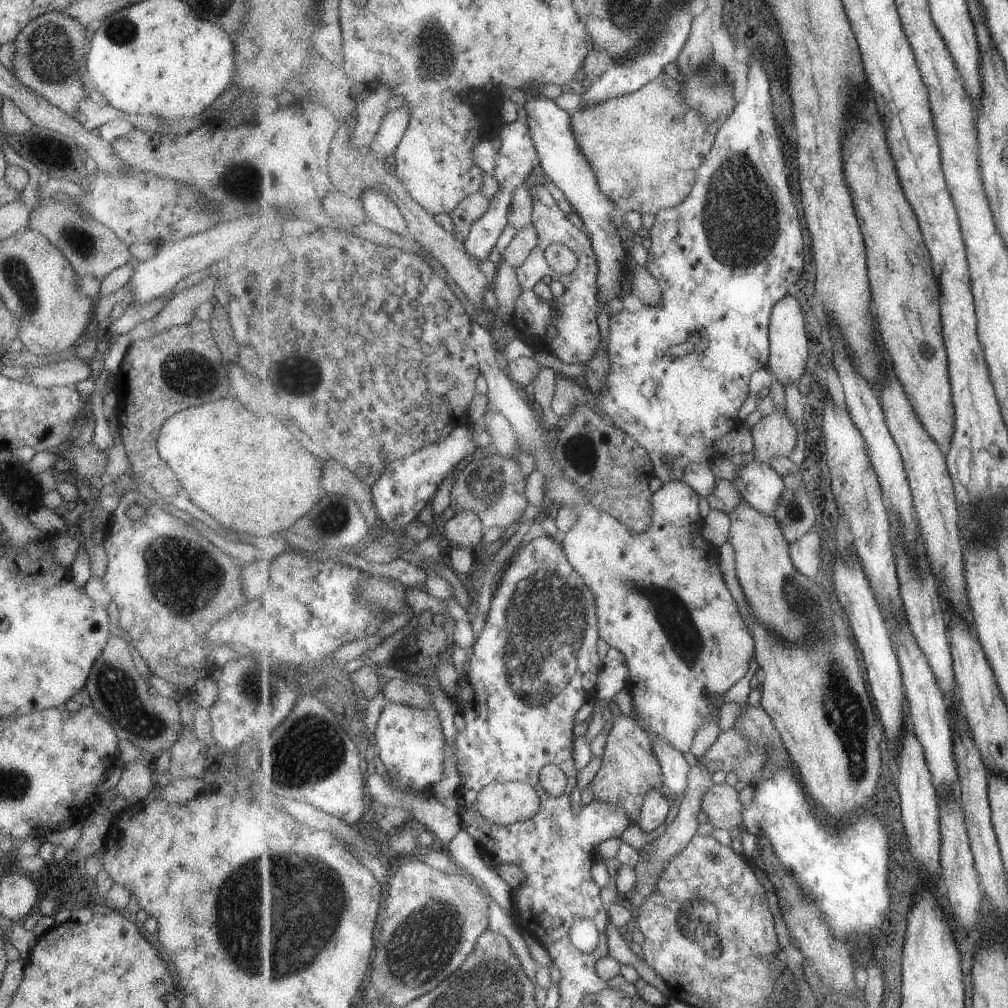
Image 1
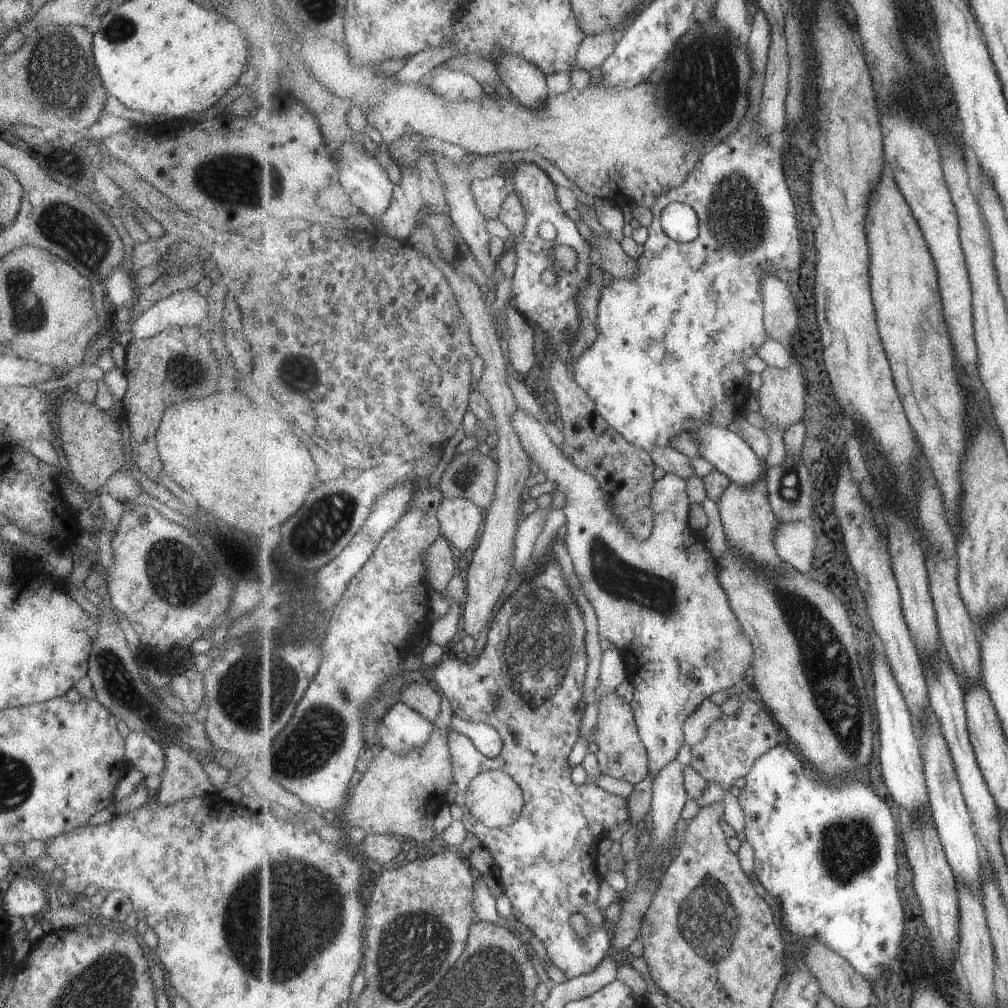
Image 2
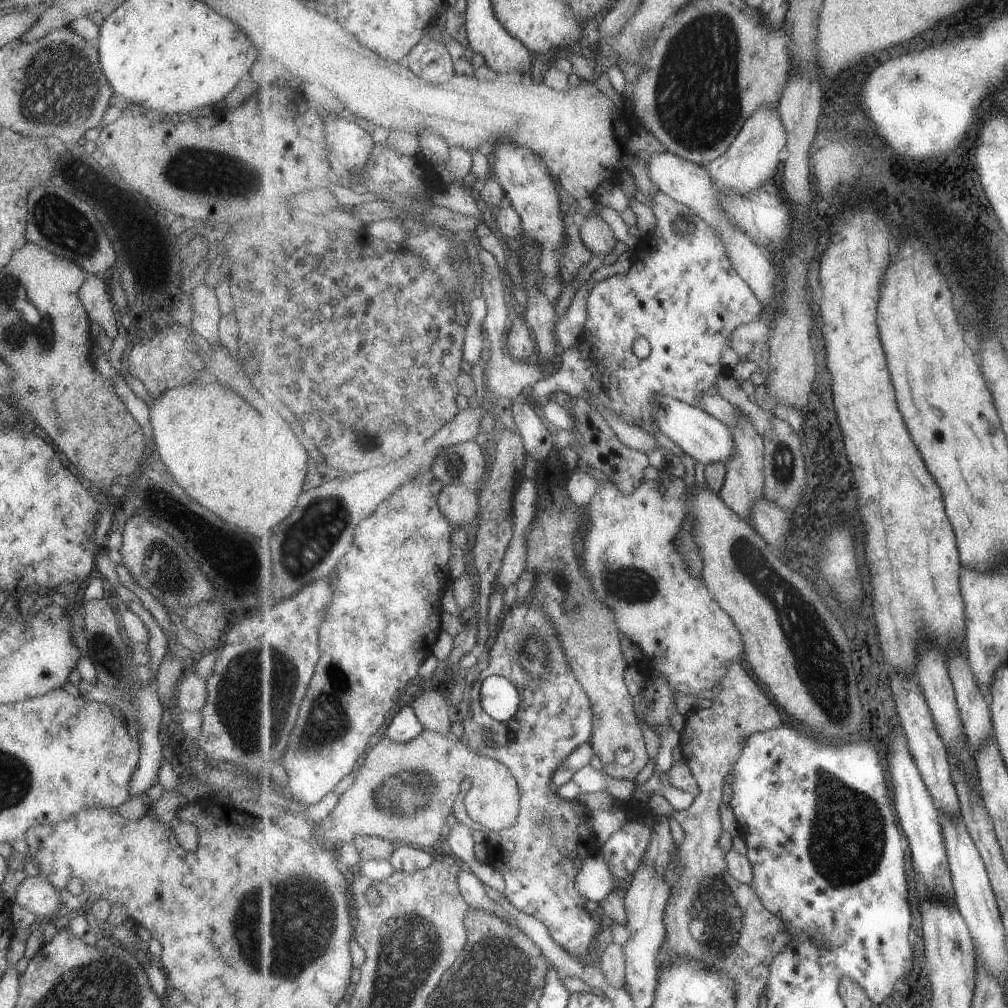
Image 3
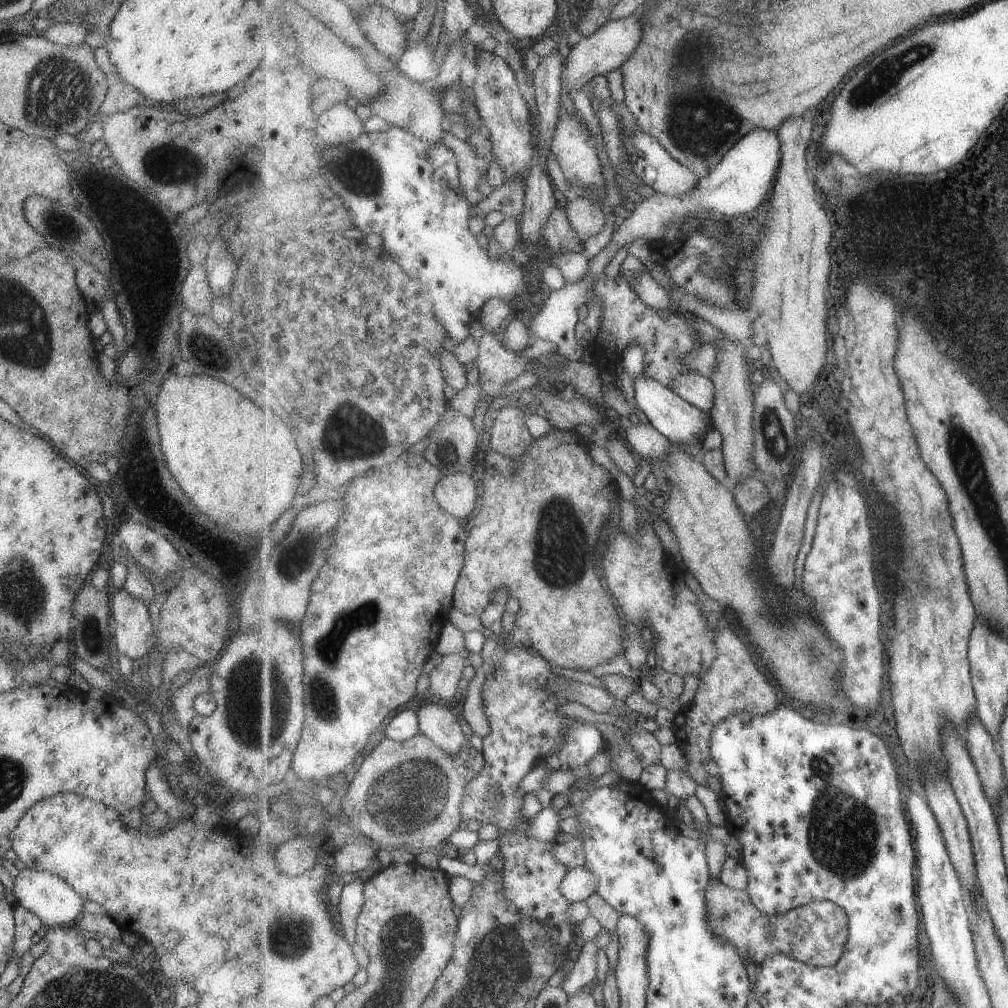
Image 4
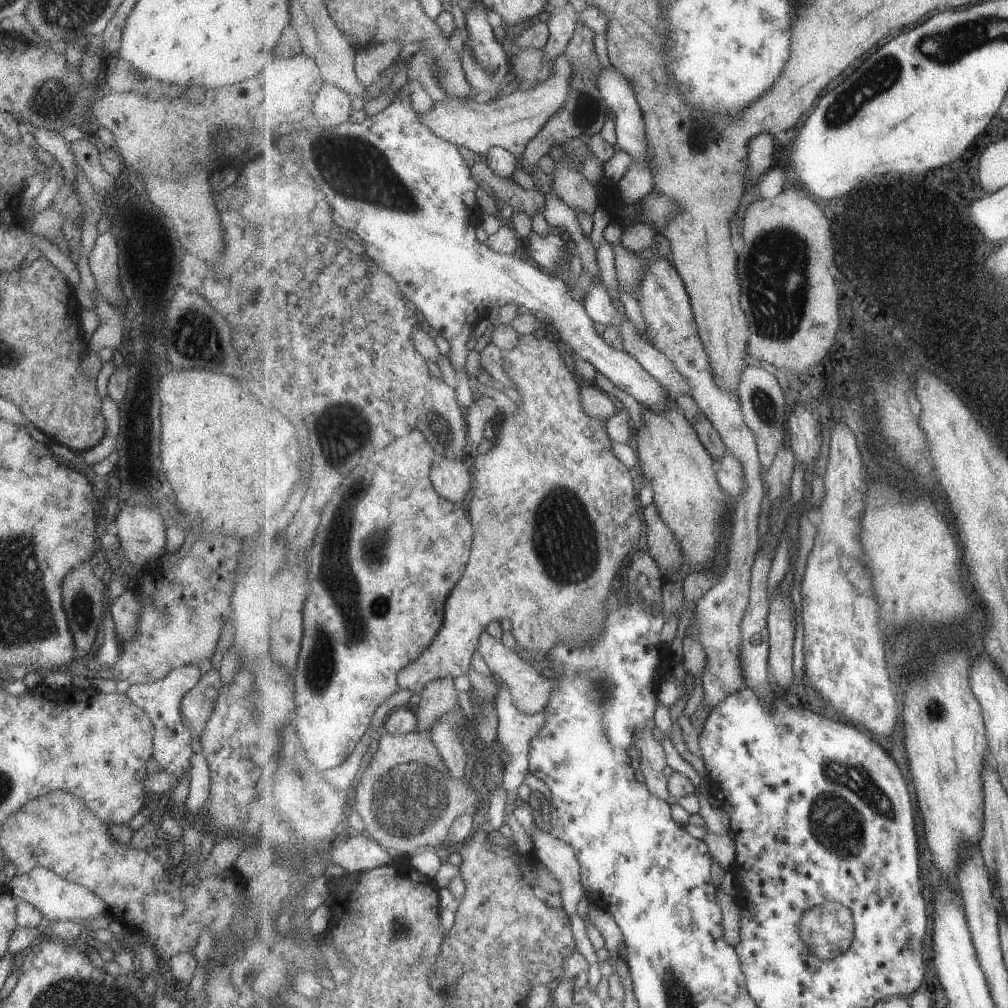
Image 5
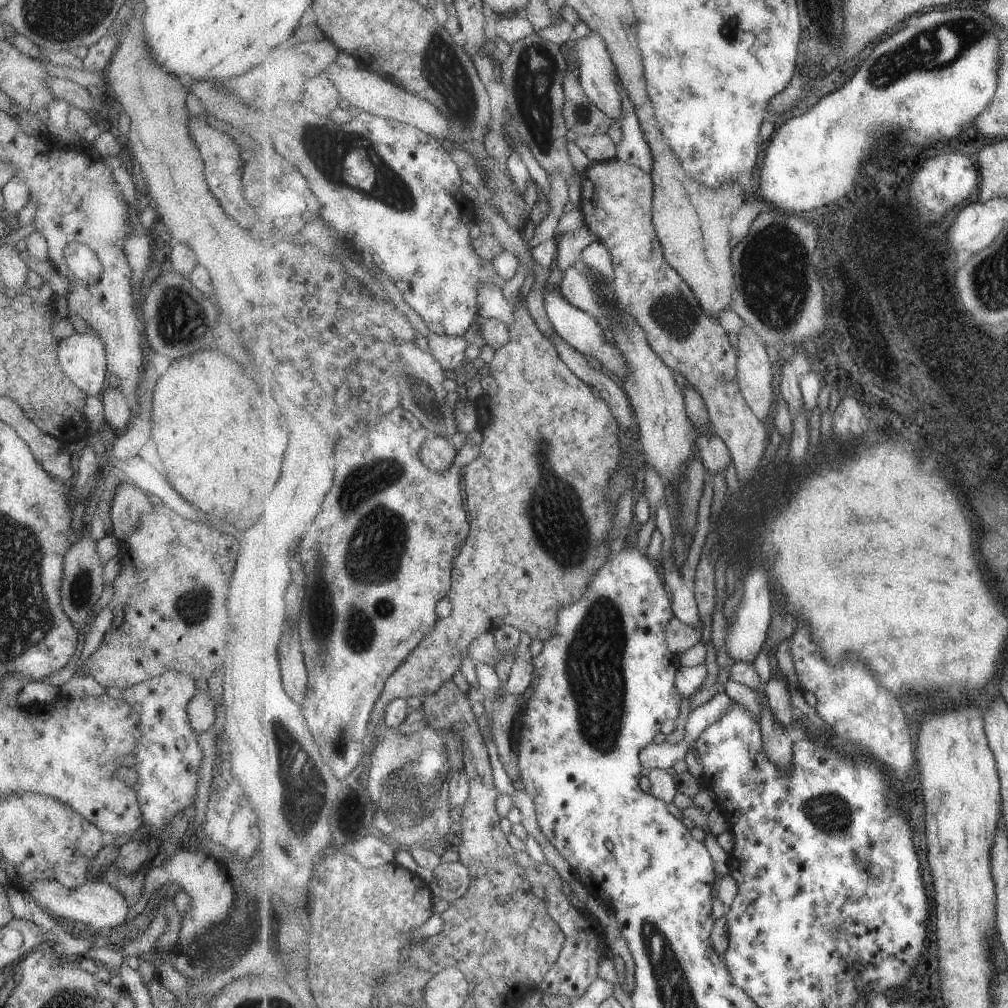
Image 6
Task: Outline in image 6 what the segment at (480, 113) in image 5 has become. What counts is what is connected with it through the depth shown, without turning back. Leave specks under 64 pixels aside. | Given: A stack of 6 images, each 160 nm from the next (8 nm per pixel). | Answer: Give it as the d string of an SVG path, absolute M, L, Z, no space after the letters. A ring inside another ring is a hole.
M333 66L329 76L335 82L344 105L351 105L361 112L415 126L439 140L447 139L449 136L449 132L447 132L449 120L447 120L447 116L443 118L443 114L439 114L437 106L433 106L429 100L423 100L419 96L405 92L401 87L393 84L389 78L382 77L379 72L369 71L367 68L351 69L345 68L345 66Z

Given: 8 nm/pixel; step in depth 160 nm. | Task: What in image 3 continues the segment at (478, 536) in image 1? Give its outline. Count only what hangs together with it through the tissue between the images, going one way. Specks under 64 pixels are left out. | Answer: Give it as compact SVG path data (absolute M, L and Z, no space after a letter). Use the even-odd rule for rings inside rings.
M465 483L444 485L440 492L440 509L450 520L452 528L467 530L475 520L480 509L478 495L477 489L469 488Z

